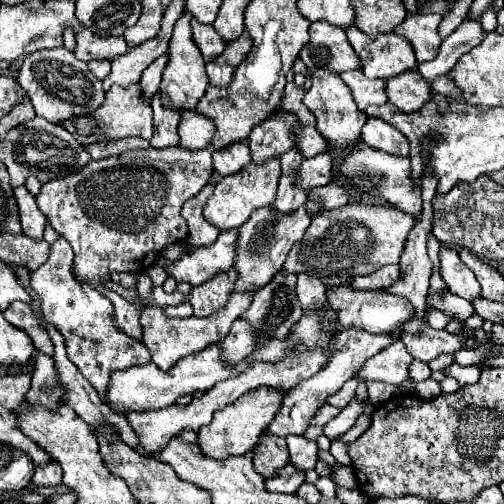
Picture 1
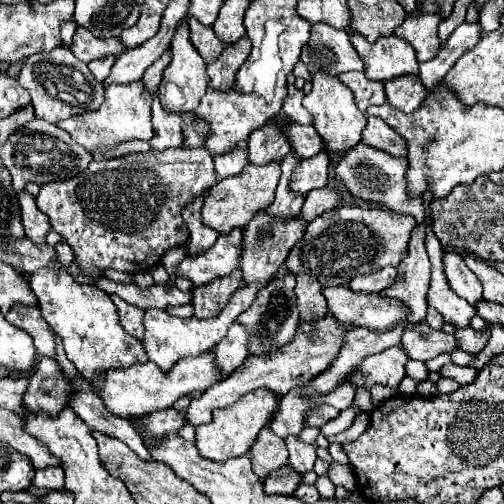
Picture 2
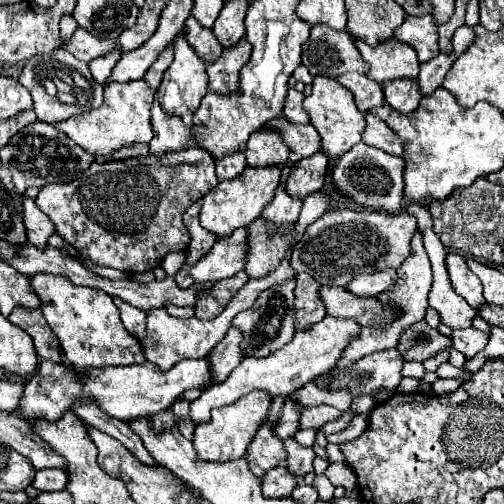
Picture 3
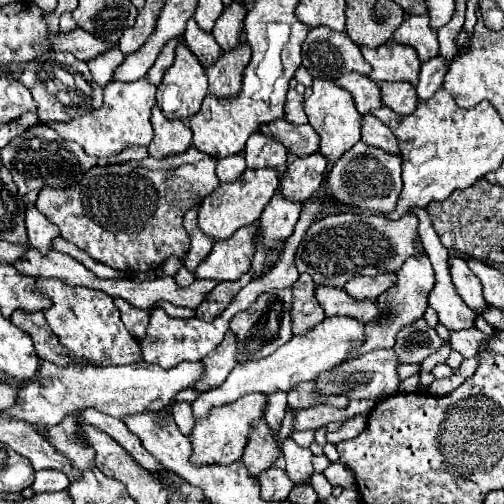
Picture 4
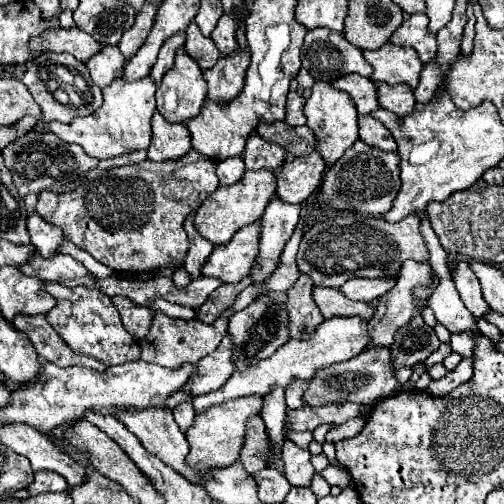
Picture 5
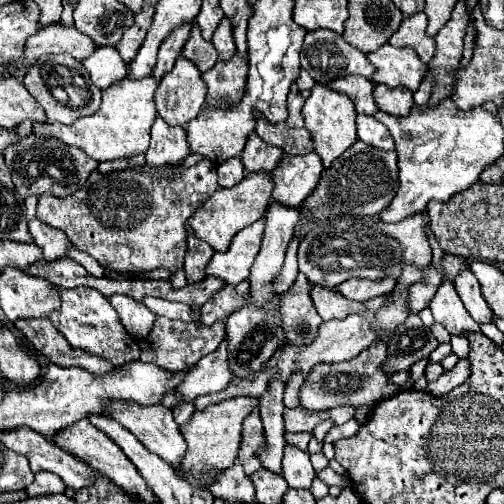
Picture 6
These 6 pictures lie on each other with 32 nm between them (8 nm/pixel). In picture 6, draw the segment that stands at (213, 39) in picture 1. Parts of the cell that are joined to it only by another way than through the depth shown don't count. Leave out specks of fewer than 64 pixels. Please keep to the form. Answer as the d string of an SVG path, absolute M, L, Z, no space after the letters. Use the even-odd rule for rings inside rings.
M198 26L192 28L192 36L184 44L182 56L188 58L192 64L196 64L196 68L200 72L210 70L216 64L216 60L218 60L216 52L212 48L212 42L204 42L204 38L200 36L200 28Z

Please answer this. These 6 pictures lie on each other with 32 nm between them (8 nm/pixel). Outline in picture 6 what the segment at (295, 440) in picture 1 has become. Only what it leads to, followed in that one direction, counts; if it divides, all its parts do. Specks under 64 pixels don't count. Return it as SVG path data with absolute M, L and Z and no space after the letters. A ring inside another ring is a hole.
M286 444L284 460L282 460L282 476L290 488L308 490L316 476L314 468L310 464L310 458L308 458L308 452L302 452L296 446Z

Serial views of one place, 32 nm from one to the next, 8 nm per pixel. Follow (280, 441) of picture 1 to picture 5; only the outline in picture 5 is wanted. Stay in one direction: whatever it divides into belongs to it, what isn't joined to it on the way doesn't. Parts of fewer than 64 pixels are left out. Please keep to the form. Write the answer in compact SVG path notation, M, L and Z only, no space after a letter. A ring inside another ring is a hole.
M252 416L246 422L246 438L240 450L240 462L244 464L246 472L254 474L260 468L266 468L268 452L270 452L270 444L268 444L268 432L264 428L264 420L260 420L260 416Z

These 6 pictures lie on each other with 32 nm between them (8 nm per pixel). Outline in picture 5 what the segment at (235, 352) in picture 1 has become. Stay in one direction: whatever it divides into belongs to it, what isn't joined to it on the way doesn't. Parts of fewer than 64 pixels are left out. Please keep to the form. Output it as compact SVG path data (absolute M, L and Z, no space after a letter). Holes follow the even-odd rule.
M226 334L224 340L220 342L220 346L212 354L204 356L198 362L196 374L192 376L192 380L188 380L188 384L184 384L182 390L186 394L190 394L192 398L200 396L200 394L220 390L228 382L232 372L234 372L234 366L232 366L232 340Z

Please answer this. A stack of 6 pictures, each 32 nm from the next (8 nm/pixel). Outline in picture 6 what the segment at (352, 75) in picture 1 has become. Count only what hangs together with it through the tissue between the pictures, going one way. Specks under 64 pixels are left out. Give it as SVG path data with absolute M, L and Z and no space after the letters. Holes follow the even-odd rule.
M344 76L344 78L334 80L334 84L330 84L330 86L332 86L332 90L336 90L340 94L346 94L354 102L358 114L378 112L374 100L372 100L374 84L370 80L366 80L362 76Z

